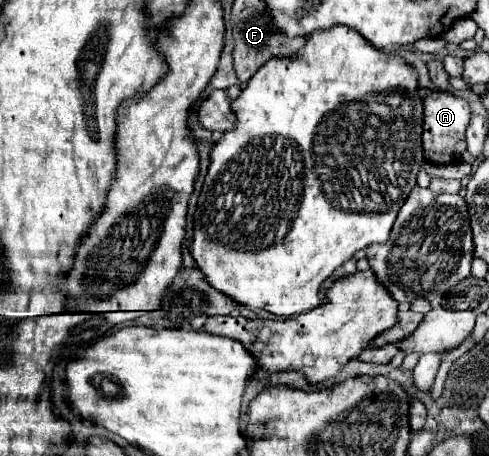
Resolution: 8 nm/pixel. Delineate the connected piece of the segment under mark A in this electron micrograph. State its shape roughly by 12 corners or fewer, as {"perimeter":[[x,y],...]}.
{"perimeter":[[450,92],[424,98],[424,156],[452,164],[466,152],[470,106]]}

